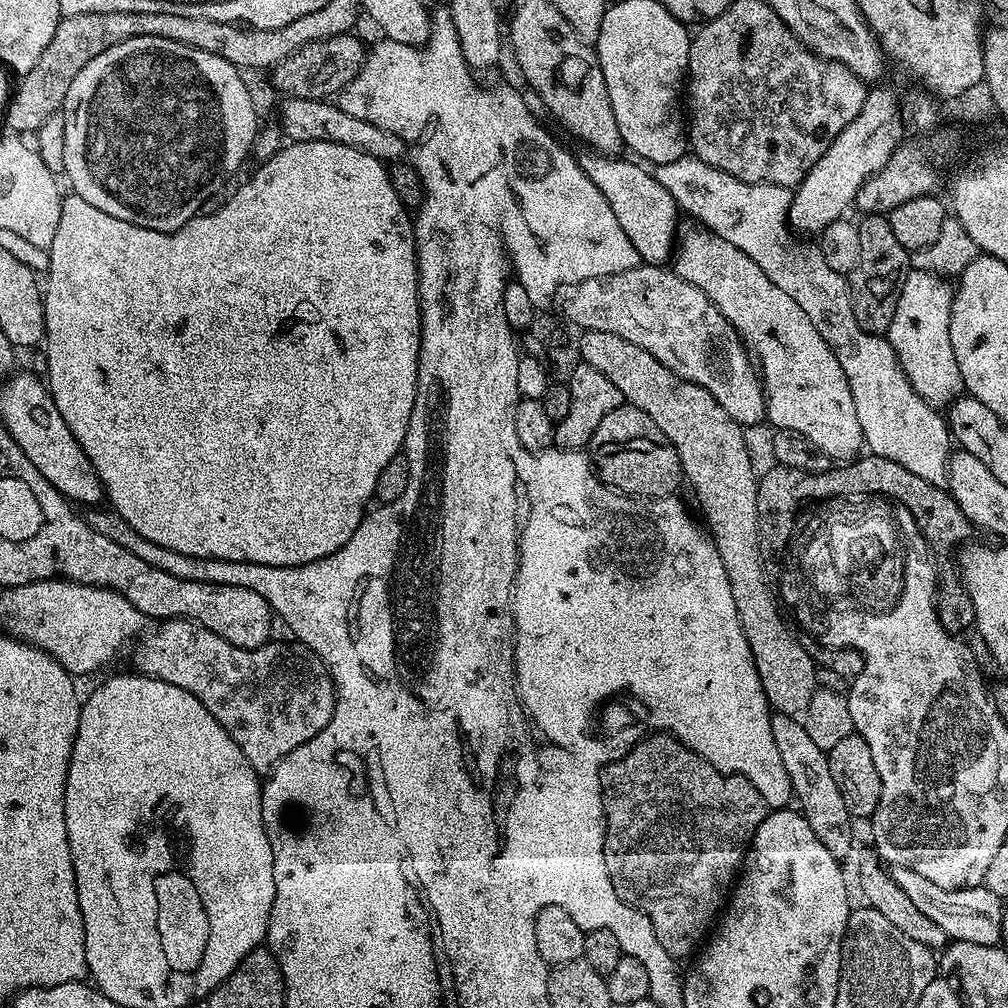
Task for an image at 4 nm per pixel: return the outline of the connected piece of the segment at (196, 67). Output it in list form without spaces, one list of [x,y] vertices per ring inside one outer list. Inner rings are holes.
[[[139,36],[126,42],[118,42],[118,46],[110,46],[98,54],[98,58],[90,58],[82,70],[70,82],[70,90],[66,90],[62,115],[64,117],[64,171],[72,183],[71,191],[82,197],[90,206],[110,214],[114,218],[122,218],[122,222],[130,222],[134,226],[142,226],[159,232],[176,232],[187,220],[197,215],[199,207],[211,196],[217,195],[219,189],[240,168],[244,159],[249,159],[252,143],[256,141],[258,123],[256,124],[256,104],[244,85],[241,69],[234,67],[226,58],[218,58],[218,54],[206,54],[206,50],[194,50],[190,46],[182,46],[182,42],[170,42],[170,38],[154,38]]]

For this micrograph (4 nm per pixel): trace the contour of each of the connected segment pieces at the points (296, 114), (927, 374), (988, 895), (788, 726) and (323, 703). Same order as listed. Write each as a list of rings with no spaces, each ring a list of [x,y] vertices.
[[[295,98],[285,101],[284,113],[281,114],[279,123],[282,125],[283,135],[289,141],[338,142],[342,146],[362,150],[370,154],[370,158],[385,162],[400,162],[405,159],[406,145],[402,138],[398,138],[398,134],[382,130],[382,126],[374,126],[374,122],[362,122],[362,118],[354,118],[354,114],[346,114],[346,110],[342,110],[339,103]]]
[[[926,270],[909,271],[900,285],[894,318],[886,333],[910,386],[937,410],[951,404],[965,391],[958,358],[954,358],[954,350],[950,346],[953,291],[953,285],[945,277],[935,276]]]
[[[893,867],[890,872],[894,882],[898,882],[898,890],[903,890],[910,897],[910,902],[930,918],[930,922],[938,922],[942,930],[946,930],[949,941],[965,940],[966,942],[978,942],[982,946],[1001,943],[1001,911],[1002,901],[991,890],[983,886],[978,888],[959,888],[958,890],[946,890],[934,886],[917,874],[915,870]]]
[[[794,716],[772,717],[772,733],[774,743],[778,746],[778,754],[782,754],[782,766],[786,766],[786,774],[790,774],[792,795],[799,811],[806,818],[810,830],[818,837],[818,842],[834,854],[841,862],[852,852],[852,823],[854,817],[846,806],[846,798],[842,790],[838,790],[838,782],[834,782],[834,774],[830,774],[830,762],[827,752],[823,752],[806,734],[803,723]]]
[[[166,620],[155,625],[156,629],[145,631],[143,635],[135,641],[136,664],[135,671],[141,676],[158,678],[162,682],[170,682],[170,686],[182,686],[238,742],[242,754],[254,766],[257,774],[267,774],[275,768],[276,763],[290,750],[298,750],[302,742],[310,742],[314,734],[321,732],[330,722],[334,714],[336,705],[336,687],[332,681],[332,675],[328,672],[328,667],[308,648],[299,642],[292,644],[275,644],[269,642],[260,648],[239,648],[226,638],[218,638],[210,630],[206,630],[195,620]]]

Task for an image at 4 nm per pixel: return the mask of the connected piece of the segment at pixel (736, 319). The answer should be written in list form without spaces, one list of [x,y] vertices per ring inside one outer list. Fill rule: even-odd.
[[[695,227],[685,236],[683,233],[675,245],[674,270],[686,282],[698,286],[698,290],[702,290],[706,298],[710,298],[710,302],[718,306],[720,313],[732,323],[741,340],[758,357],[767,423],[772,423],[773,429],[794,430],[810,438],[810,442],[814,442],[814,446],[818,446],[818,450],[822,450],[822,454],[829,456],[833,462],[851,461],[865,447],[864,435],[862,426],[858,426],[858,414],[854,411],[854,394],[850,394],[850,382],[842,366],[838,366],[834,350],[828,345],[826,338],[818,334],[818,326],[814,326],[814,322],[806,318],[802,306],[798,306],[798,302],[794,302],[790,294],[778,290],[778,286],[774,286],[774,282],[770,282],[770,278],[766,278],[766,274],[758,270],[758,262],[754,262],[754,258],[742,254],[738,246],[726,242],[726,238],[718,238],[718,234],[708,228]]]

